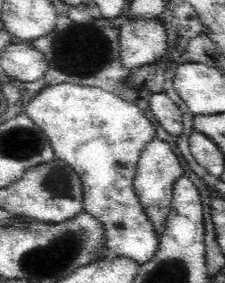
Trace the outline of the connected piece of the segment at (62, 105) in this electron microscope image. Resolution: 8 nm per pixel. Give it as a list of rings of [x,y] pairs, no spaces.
[[[61,84],[43,88],[43,92],[39,92],[39,96],[35,96],[27,104],[25,114],[47,135],[54,156],[78,172],[83,183],[85,211],[101,220],[107,237],[107,250],[115,255],[125,256],[139,266],[151,260],[158,249],[159,234],[134,191],[136,164],[143,149],[156,138],[155,128],[149,118],[136,104],[115,96],[115,93],[107,92],[98,86],[83,84]]]

